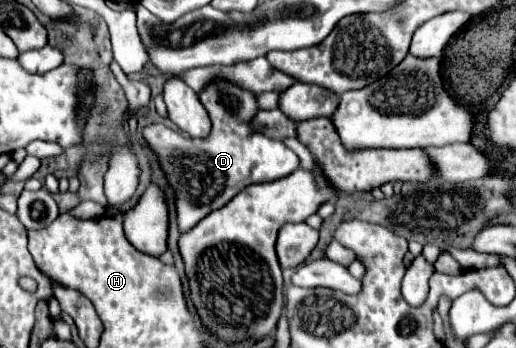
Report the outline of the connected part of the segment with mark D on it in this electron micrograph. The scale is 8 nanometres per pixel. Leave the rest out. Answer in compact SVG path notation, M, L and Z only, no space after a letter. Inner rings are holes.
M215 79L215 83L209 83L199 93L199 99L213 123L207 139L179 139L179 135L171 135L169 129L163 129L159 133L149 133L151 129L145 129L143 133L149 147L157 153L159 163L177 193L181 233L193 229L211 211L229 203L243 187L263 181L277 181L299 167L299 157L281 141L269 139L257 131L249 133L249 121L259 111L255 93L243 91L241 87L235 87L235 83L227 83L225 79ZM225 187L227 201L213 201L219 199Z

